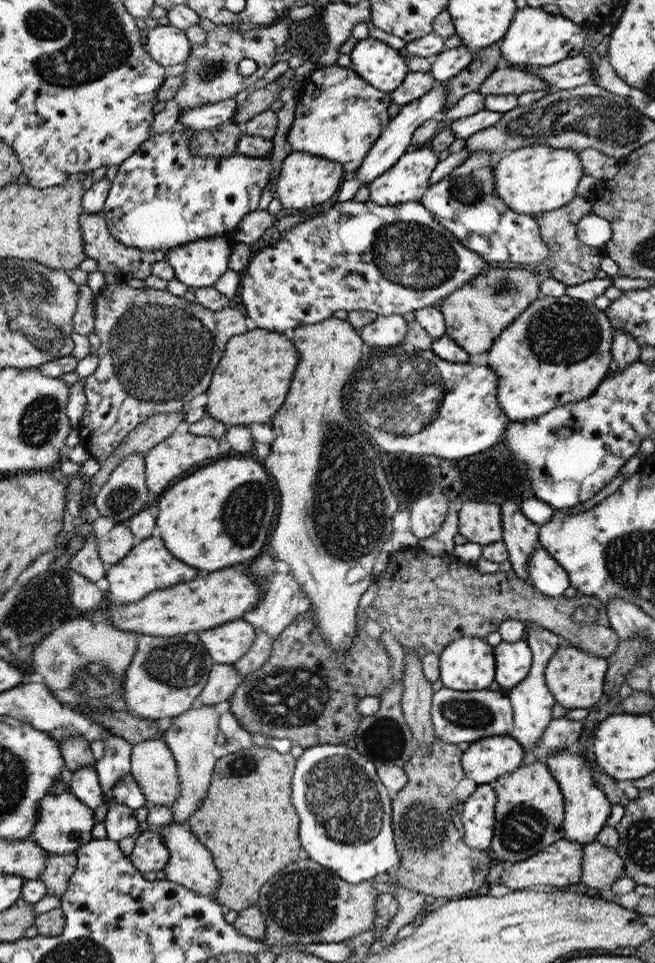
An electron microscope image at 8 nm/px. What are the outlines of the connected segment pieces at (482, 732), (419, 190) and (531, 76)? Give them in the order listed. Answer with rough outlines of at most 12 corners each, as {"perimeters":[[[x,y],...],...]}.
{"perimeters":[[[507,691],[433,695],[435,736],[458,744],[509,734]],[[430,146],[407,151],[368,184],[370,201],[420,202],[440,163]],[[496,68],[478,88],[483,95],[555,92],[534,71]]]}

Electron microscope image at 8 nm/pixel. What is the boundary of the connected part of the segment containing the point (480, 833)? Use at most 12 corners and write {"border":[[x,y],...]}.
{"border":[[477,785],[463,802],[463,841],[484,851],[494,836],[496,792]]}

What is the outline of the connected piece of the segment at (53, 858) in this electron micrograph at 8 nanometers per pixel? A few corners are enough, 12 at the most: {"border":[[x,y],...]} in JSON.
{"border":[[49,855],[40,880],[61,898],[77,870],[77,855]]}

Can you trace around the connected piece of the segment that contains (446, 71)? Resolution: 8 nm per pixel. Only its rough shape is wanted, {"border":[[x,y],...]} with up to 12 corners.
{"border":[[462,44],[436,55],[429,71],[447,82],[470,66],[474,51]]}

